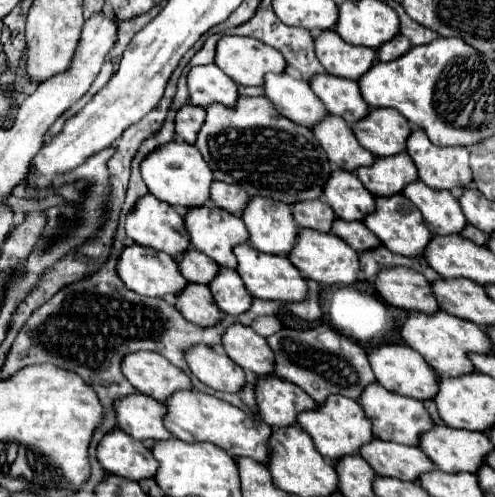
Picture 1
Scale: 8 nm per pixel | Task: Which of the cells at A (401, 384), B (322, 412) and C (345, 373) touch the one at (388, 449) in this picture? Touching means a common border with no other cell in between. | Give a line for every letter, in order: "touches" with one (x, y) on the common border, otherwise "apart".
A: apart
B: touches (365, 444)
C: apart

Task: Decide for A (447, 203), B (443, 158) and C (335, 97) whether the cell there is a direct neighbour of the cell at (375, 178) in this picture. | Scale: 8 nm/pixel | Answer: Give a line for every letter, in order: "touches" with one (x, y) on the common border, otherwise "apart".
A: touches (409, 183)
B: touches (413, 163)
C: apart

